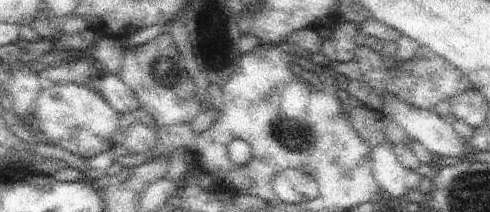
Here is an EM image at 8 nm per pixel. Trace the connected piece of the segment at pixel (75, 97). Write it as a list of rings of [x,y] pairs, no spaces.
[[[43,82],[41,93],[37,100],[33,120],[28,123],[26,120],[18,119],[24,128],[34,123],[56,146],[65,148],[69,152],[76,154],[87,160],[94,158],[97,154],[108,150],[113,144],[113,134],[119,129],[121,113],[110,106],[96,91],[95,86],[84,86],[76,83]]]

